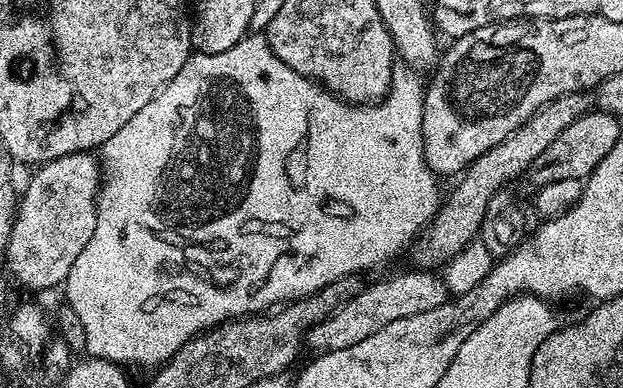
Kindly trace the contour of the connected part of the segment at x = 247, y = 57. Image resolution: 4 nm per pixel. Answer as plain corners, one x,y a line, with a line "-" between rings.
249,33
241,41
235,43
233,47
219,54
194,52
190,56
189,61
183,63
179,75
175,75
175,79
168,81
162,87
161,91
154,95
151,101
141,111
136,112
135,115
131,115
131,123
126,123
125,126
119,127
119,131
115,131
115,135
111,135
111,139
107,139
107,143
100,146
99,157
103,162
105,178
97,199
95,231
91,235
87,247
83,247
83,251
79,251
79,259
75,259
75,263
71,263
71,271
63,282
65,297
69,300
69,305
73,308
73,313
77,316
78,323
85,328
86,350
84,352
91,357
113,361
116,365
122,367
130,367
129,365
153,365
152,367
157,367
168,361
175,351
179,351
179,347
183,347
183,343
187,343
192,337
205,332
207,329
212,329
214,325
220,325
221,322
230,319
240,319
246,315
257,315
262,311
268,310
270,307
280,306
282,303
300,301
302,297
310,297
311,294
317,293
323,287
327,287
336,281
342,281
345,277
362,275
361,273
375,268
376,265
385,265
392,257
399,256
404,249
406,252
407,246
417,240
417,234
432,221
433,216
436,215
443,201
443,193
437,190
437,181
439,181
438,174
434,173
425,161
423,135
421,134
421,128
423,127
423,83
416,76
418,77
418,74
412,68
394,68
393,83
390,85
388,93
385,94
382,100
371,105
350,105
349,102
341,100
340,97
336,97
329,90
323,88
322,85
311,80
311,78
291,71
291,67
287,67
283,63
283,59
279,59
271,51
268,39
262,34

